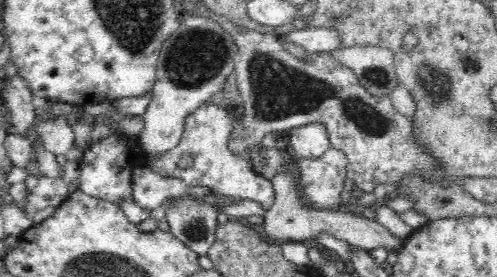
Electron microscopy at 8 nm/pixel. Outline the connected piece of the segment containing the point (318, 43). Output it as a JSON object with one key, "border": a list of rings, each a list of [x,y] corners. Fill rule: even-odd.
{"border":[[[307,28],[294,30],[279,37],[281,46],[286,48],[288,44],[303,46],[308,52],[331,52],[341,44],[339,33],[335,29]]]}

